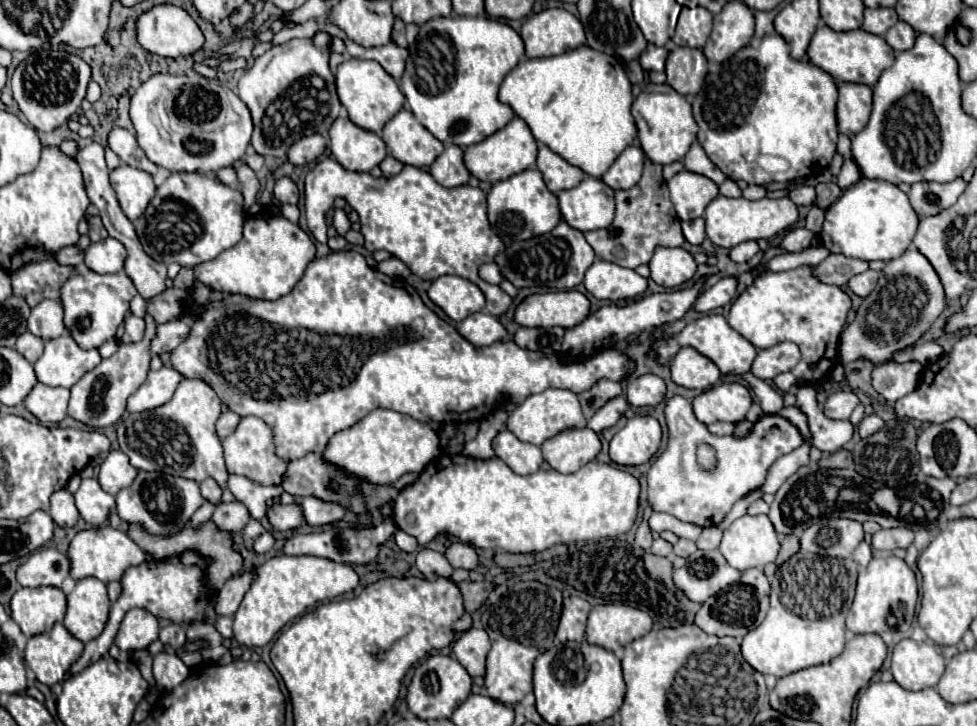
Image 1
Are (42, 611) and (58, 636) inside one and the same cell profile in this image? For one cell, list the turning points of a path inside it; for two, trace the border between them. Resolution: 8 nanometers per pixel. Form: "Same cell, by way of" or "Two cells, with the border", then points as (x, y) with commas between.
Two cells, with the border (29, 638), (33, 637), (33, 635), (40, 635), (41, 633), (49, 632), (53, 628), (53, 625), (55, 625), (55, 623), (63, 622)

